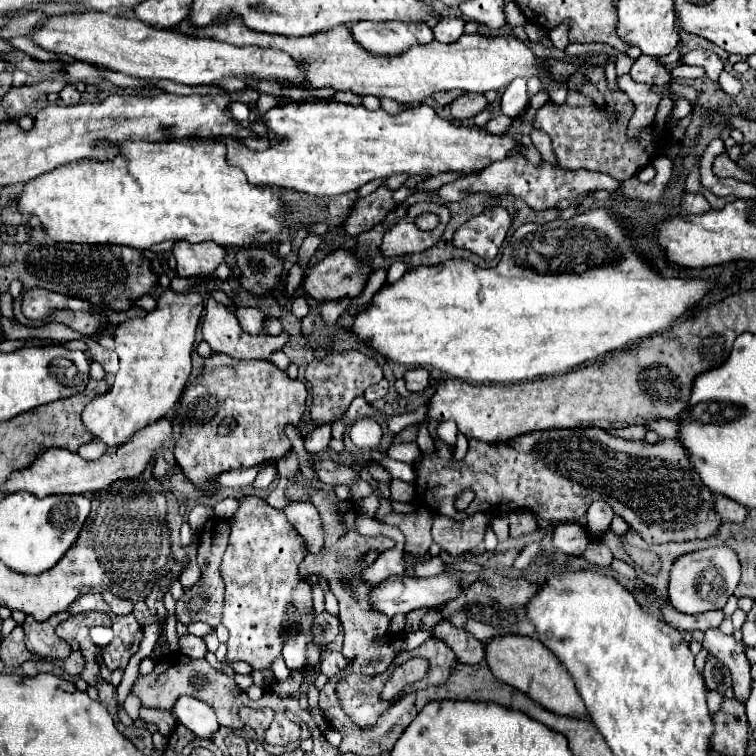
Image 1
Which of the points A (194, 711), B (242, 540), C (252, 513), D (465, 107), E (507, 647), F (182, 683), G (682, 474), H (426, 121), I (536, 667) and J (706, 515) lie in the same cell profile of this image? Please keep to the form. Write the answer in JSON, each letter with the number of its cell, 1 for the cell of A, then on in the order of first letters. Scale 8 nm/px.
{"A":1,"B":2,"C":2,"D":3,"E":4,"F":5,"G":6,"H":7,"I":4,"J":6}

